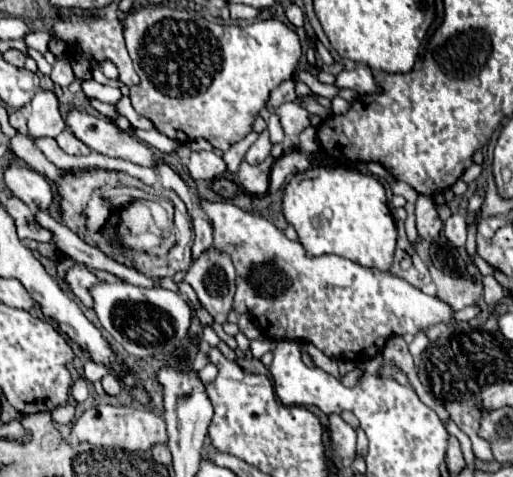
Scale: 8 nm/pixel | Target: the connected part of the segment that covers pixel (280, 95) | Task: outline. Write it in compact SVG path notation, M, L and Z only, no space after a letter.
M292 79L280 83L280 85L272 91L272 95L270 95L270 99L268 99L268 105L278 107L280 103L286 103L286 101L296 101L296 87L294 87L294 81L292 81Z

